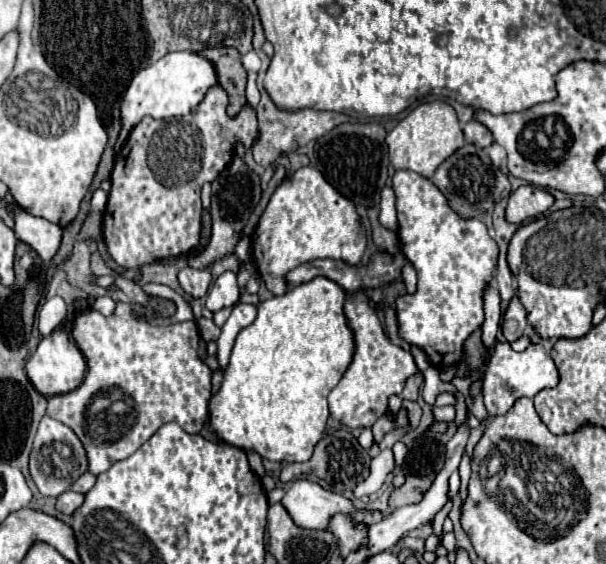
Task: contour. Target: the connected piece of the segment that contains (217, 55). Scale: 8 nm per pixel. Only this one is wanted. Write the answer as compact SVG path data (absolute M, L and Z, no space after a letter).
M227 46L205 48L199 54L209 58L217 66L219 84L229 94L227 116L235 118L245 104L245 84L247 84L247 72L241 64L241 54L233 48L227 48Z

